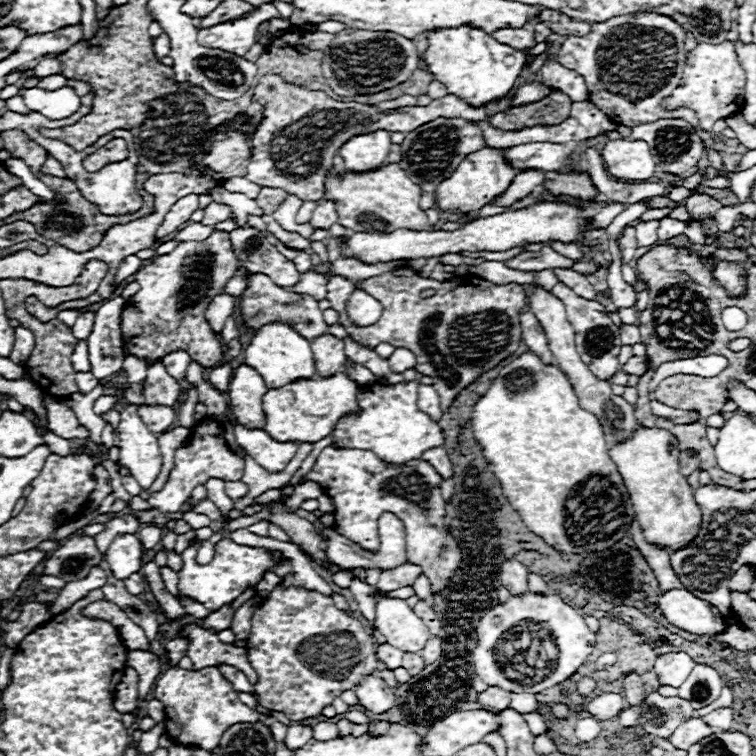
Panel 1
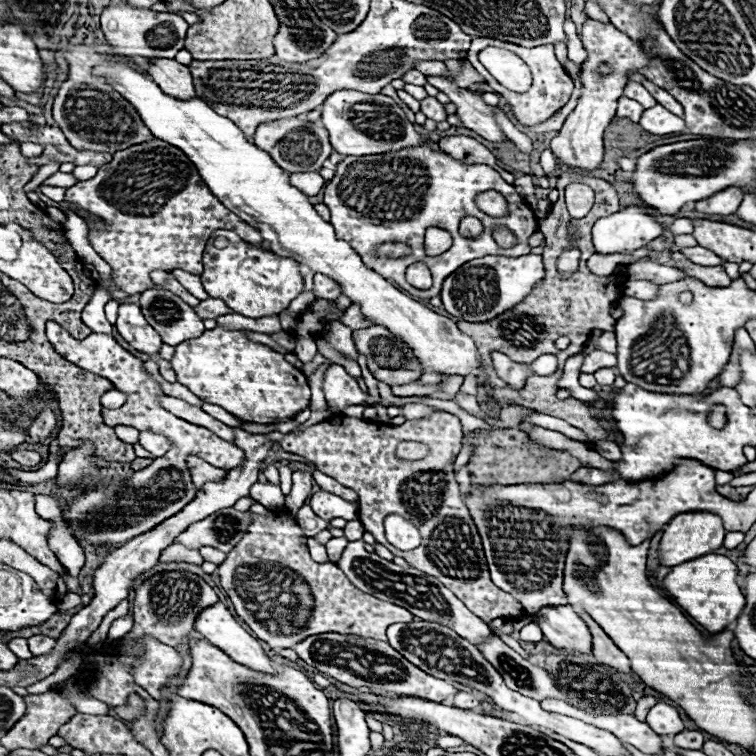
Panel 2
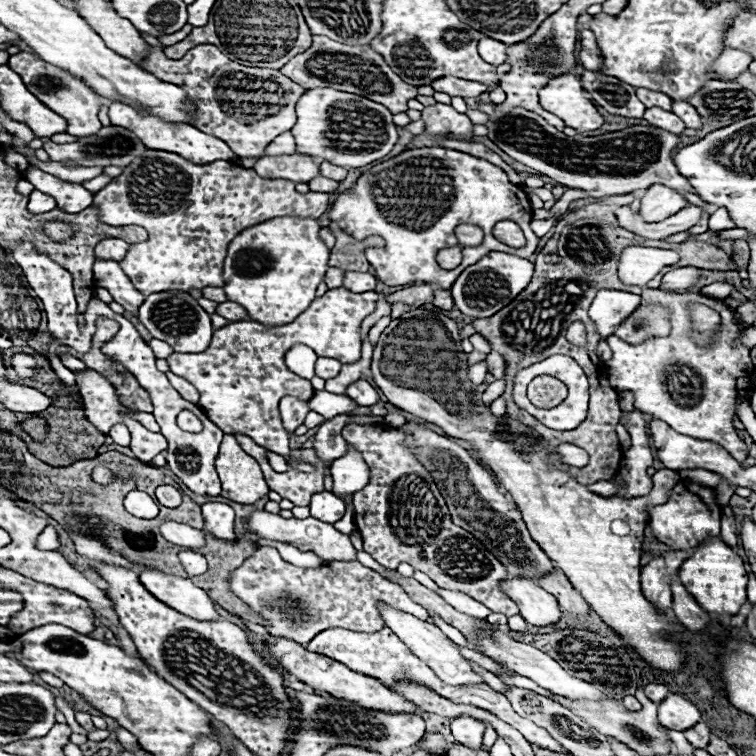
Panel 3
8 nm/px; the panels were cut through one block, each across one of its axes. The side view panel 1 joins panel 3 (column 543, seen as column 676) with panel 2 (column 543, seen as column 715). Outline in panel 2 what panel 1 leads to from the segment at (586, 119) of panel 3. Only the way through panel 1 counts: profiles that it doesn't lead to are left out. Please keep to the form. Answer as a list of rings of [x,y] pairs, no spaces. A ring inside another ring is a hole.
[[[474,38],[474,40],[472,40],[472,46],[470,46],[470,50],[468,50],[466,60],[484,76],[484,82],[486,82],[496,94],[500,94],[500,96],[506,98],[506,102],[508,102],[508,106],[512,108],[514,116],[516,116],[524,126],[536,126],[536,124],[546,122],[548,118],[552,118],[552,116],[570,100],[572,90],[574,90],[572,78],[564,72],[562,64],[560,64],[560,62],[556,60],[556,56],[554,56],[554,44],[544,44],[544,46],[534,46],[534,48],[520,48],[520,46],[514,46],[514,44],[508,44],[508,42],[500,42],[500,40],[492,40],[492,38],[490,38],[490,40],[488,40],[488,38]],[[486,46],[504,48],[504,50],[514,52],[518,58],[522,58],[522,60],[528,64],[528,68],[532,70],[532,90],[526,90],[526,92],[518,94],[518,92],[510,92],[510,90],[506,90],[504,86],[500,86],[500,84],[488,74],[488,70],[478,62],[478,52],[484,50]]]

